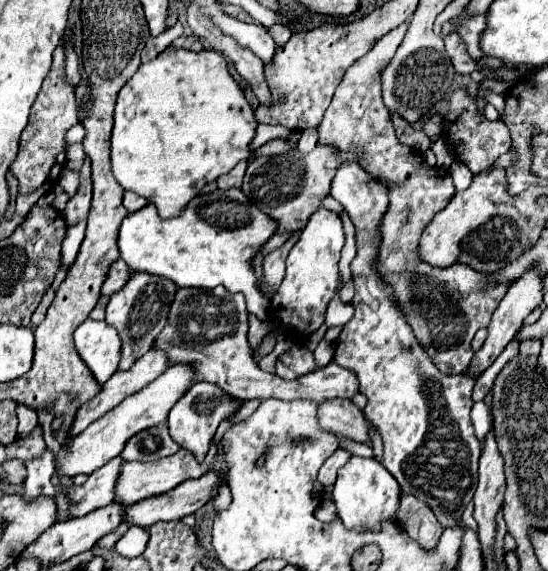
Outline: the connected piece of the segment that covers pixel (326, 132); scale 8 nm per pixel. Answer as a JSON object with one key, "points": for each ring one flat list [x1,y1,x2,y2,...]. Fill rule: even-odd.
{"points":[[410,20,384,34,364,58,346,70,340,88,336,88,332,104,318,126,318,142,352,152,362,170,388,186,390,204,380,220,376,270,380,280,392,288,402,316,412,326,414,336,438,370,442,370,442,374,462,374,474,356,470,342,480,328,490,324,492,312,506,294,506,282,498,282,490,274,472,270,466,264,436,268,424,262,418,254,424,228,442,208,448,206,456,188,448,170,428,166,418,150,404,146,396,138,390,112,382,102,378,70,394,56,408,26]]}

